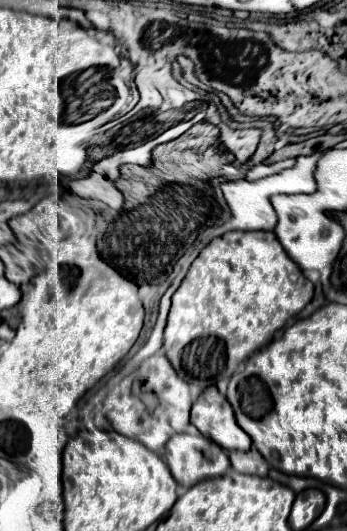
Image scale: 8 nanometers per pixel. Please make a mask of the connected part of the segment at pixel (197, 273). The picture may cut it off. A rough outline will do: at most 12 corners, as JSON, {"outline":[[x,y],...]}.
{"outline":[[273,232],[213,238],[171,298],[165,354],[199,388],[313,298]]}

